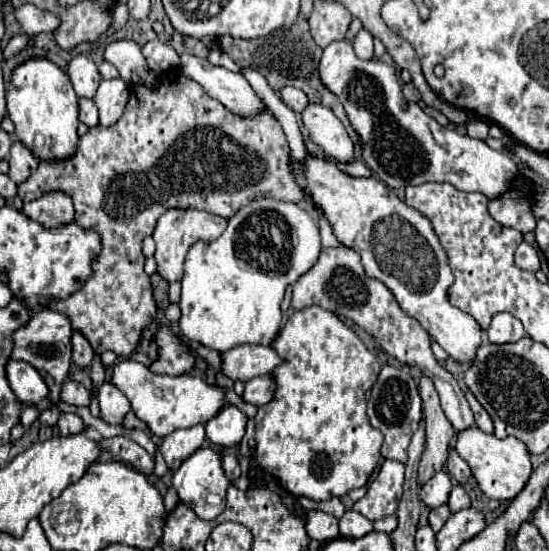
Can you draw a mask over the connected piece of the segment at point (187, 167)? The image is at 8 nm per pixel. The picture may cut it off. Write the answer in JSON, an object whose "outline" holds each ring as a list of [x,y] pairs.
{"outline":[[[180,70],[178,72],[170,72],[170,74],[162,74],[160,76],[160,86],[158,88],[146,88],[146,86],[136,86],[130,94],[130,102],[126,106],[126,112],[124,116],[114,124],[114,128],[104,128],[104,126],[94,126],[88,130],[88,134],[84,134],[78,142],[78,150],[72,158],[68,160],[60,160],[60,162],[40,162],[38,166],[38,172],[32,174],[26,182],[22,182],[18,186],[18,198],[22,198],[22,202],[32,202],[36,198],[40,198],[42,194],[46,192],[64,192],[72,198],[74,202],[74,208],[76,208],[76,218],[74,222],[80,226],[80,228],[94,228],[100,236],[100,244],[102,244],[102,250],[100,254],[92,260],[92,276],[86,278],[86,282],[82,284],[80,290],[76,290],[74,294],[70,294],[68,298],[64,300],[50,300],[48,302],[48,308],[50,310],[58,310],[60,314],[68,316],[68,320],[72,322],[72,328],[74,330],[80,330],[92,344],[94,352],[96,354],[102,354],[106,350],[112,350],[116,352],[118,356],[122,358],[128,358],[136,344],[138,344],[138,338],[140,338],[140,332],[154,320],[156,316],[156,304],[154,304],[154,298],[152,298],[152,286],[150,286],[150,280],[148,280],[148,274],[144,272],[144,254],[142,254],[142,240],[146,236],[150,236],[154,232],[154,226],[156,226],[156,220],[158,216],[162,216],[166,210],[170,208],[198,208],[198,210],[206,210],[210,214],[218,214],[222,218],[232,218],[240,206],[246,206],[248,202],[252,200],[258,200],[258,198],[272,198],[272,200],[286,200],[286,202],[300,202],[304,198],[304,192],[300,190],[300,186],[294,182],[294,176],[290,174],[290,168],[288,168],[288,162],[290,162],[290,148],[288,148],[288,142],[286,142],[286,136],[280,128],[280,122],[274,118],[274,114],[270,114],[268,110],[252,116],[252,118],[242,118],[238,114],[232,114],[224,104],[220,104],[218,100],[210,98],[202,86],[198,86],[198,82],[186,78]]]}

